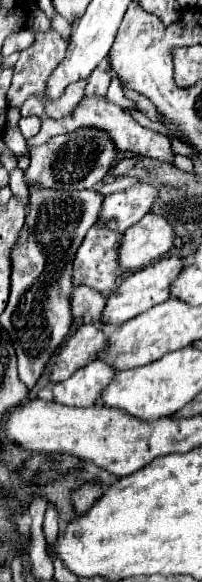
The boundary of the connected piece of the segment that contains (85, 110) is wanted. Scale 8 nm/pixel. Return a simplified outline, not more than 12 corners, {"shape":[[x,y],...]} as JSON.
{"shape":[[103,97],[83,99],[73,115],[45,117],[27,149],[79,127],[107,133],[115,147],[173,161],[169,139],[141,127]]}

